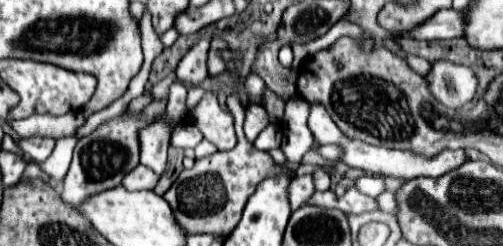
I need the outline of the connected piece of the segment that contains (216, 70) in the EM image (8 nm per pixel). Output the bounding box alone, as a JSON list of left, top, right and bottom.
[208,40,226,76]

